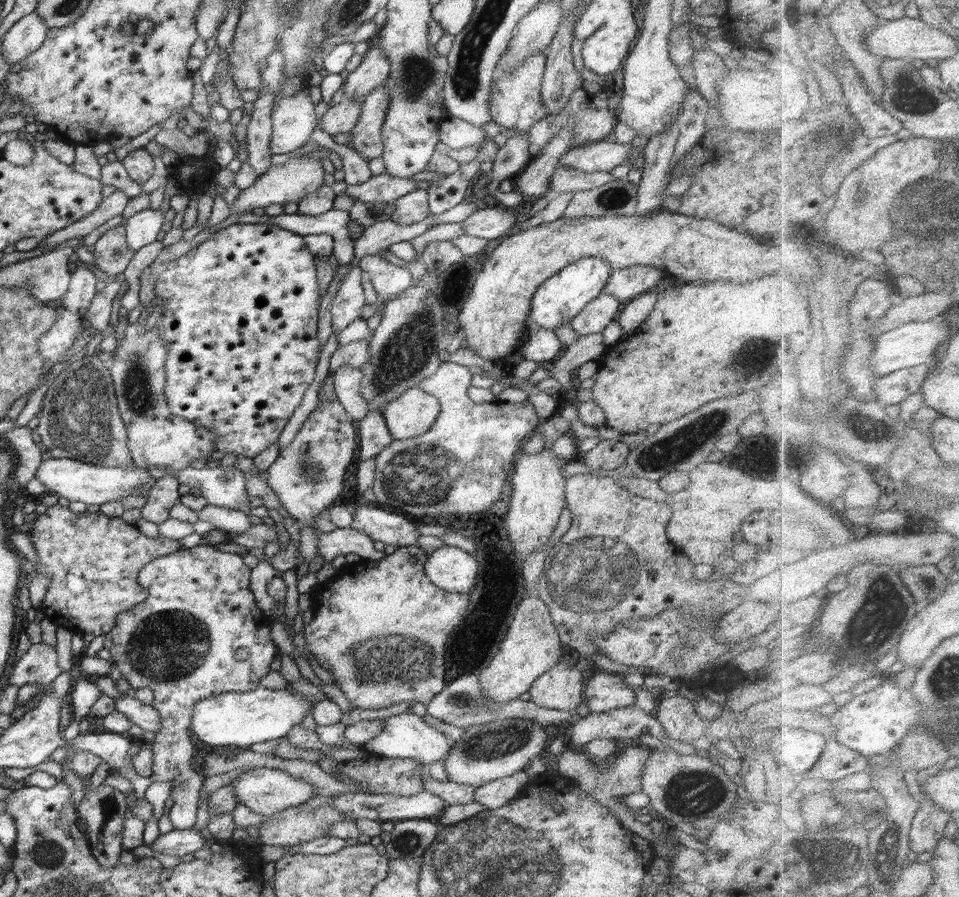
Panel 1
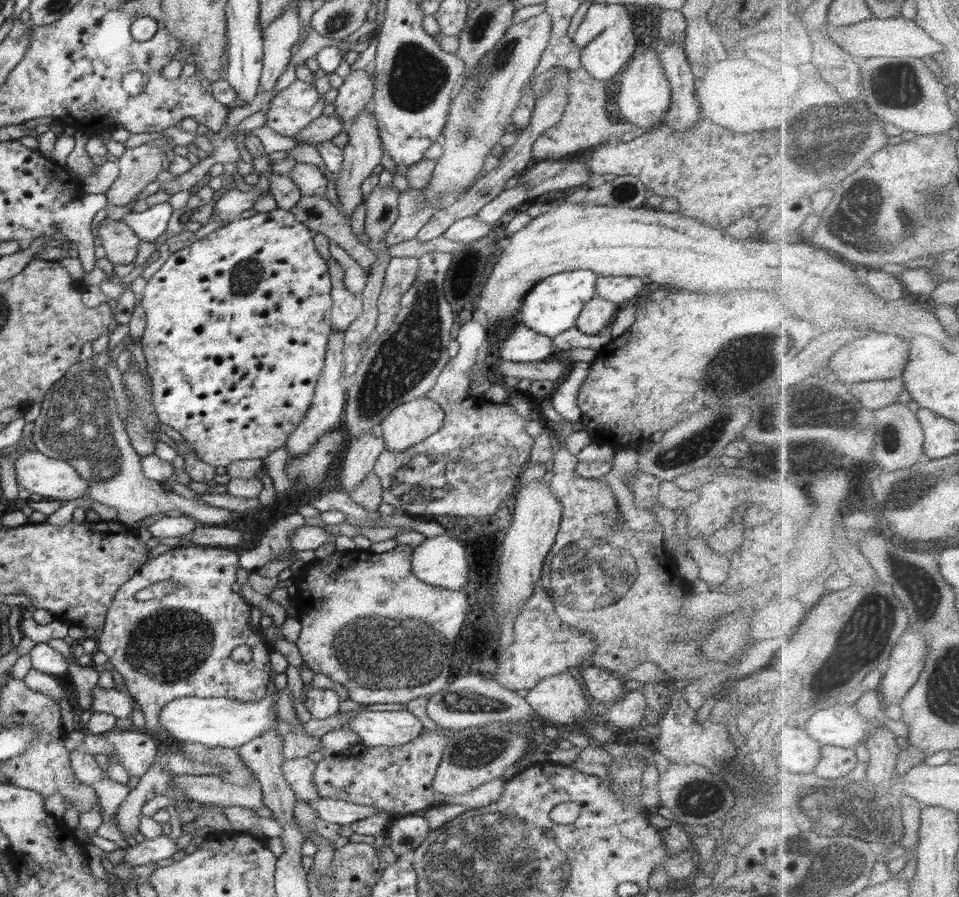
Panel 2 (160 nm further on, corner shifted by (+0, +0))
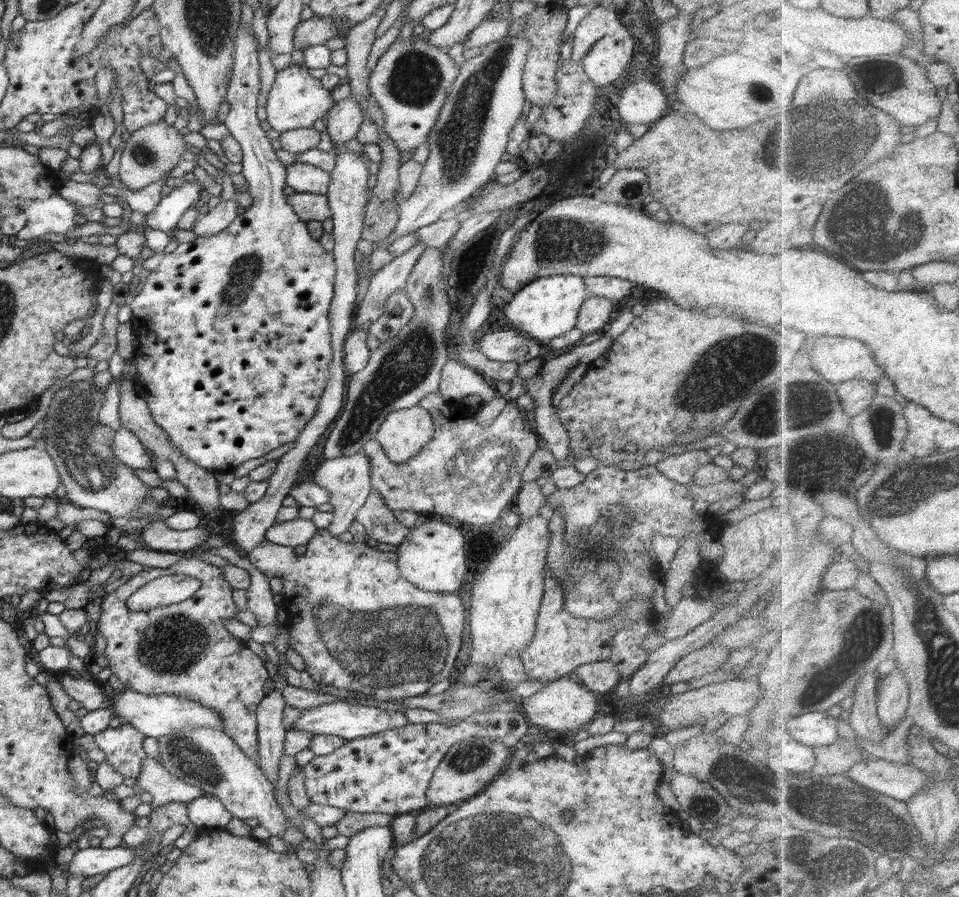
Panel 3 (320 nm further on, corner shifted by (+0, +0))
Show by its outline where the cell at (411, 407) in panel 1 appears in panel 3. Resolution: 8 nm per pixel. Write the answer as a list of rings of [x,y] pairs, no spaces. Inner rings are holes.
[[[418,404],[409,409],[394,410],[385,415],[384,422],[377,429],[373,439],[380,443],[391,462],[400,464],[418,454],[430,442],[434,433],[433,416]]]

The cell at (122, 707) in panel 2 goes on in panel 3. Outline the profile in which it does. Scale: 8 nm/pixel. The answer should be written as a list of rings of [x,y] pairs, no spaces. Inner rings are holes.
[[[62,672],[53,677],[62,684],[68,698],[79,702],[82,708],[86,708],[88,711],[108,708],[109,695],[106,693],[105,687],[96,680],[86,680],[68,672]]]

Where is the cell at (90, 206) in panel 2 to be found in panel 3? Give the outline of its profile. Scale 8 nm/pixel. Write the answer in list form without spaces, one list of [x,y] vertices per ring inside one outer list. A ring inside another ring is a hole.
[[[52,195],[48,198],[38,200],[38,202],[32,202],[32,206],[28,203],[27,206],[22,208],[26,212],[24,214],[25,226],[16,234],[16,239],[31,240],[47,233],[64,234],[70,238],[71,234],[75,231],[76,225],[78,225],[74,218],[76,218],[76,215],[82,215],[76,209],[76,205],[72,205],[74,203],[77,204],[77,202],[66,200],[60,195]]]

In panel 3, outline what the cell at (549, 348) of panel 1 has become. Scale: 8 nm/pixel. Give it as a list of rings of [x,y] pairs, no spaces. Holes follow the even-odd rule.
[[[502,329],[490,332],[478,340],[479,351],[488,360],[498,362],[516,362],[521,364],[540,356],[542,343],[532,339],[516,329]]]

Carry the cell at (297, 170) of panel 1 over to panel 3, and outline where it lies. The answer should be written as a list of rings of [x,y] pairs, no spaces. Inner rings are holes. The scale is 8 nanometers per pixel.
[[[237,199],[220,201],[206,215],[198,217],[191,228],[192,232],[204,238],[222,232],[238,216],[238,207]]]

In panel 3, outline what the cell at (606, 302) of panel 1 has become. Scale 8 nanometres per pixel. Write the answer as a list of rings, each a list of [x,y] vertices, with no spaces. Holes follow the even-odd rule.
[[[591,295],[582,303],[575,327],[583,332],[584,336],[598,332],[609,324],[615,303],[603,296]]]

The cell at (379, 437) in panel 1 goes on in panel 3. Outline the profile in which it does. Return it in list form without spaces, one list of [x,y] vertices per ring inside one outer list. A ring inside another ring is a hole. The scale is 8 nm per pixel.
[[[360,450],[356,455],[343,458],[326,459],[314,470],[314,483],[324,488],[330,494],[329,504],[334,507],[332,523],[326,528],[332,536],[340,536],[347,532],[358,510],[366,503],[372,484],[370,479],[370,459]]]

